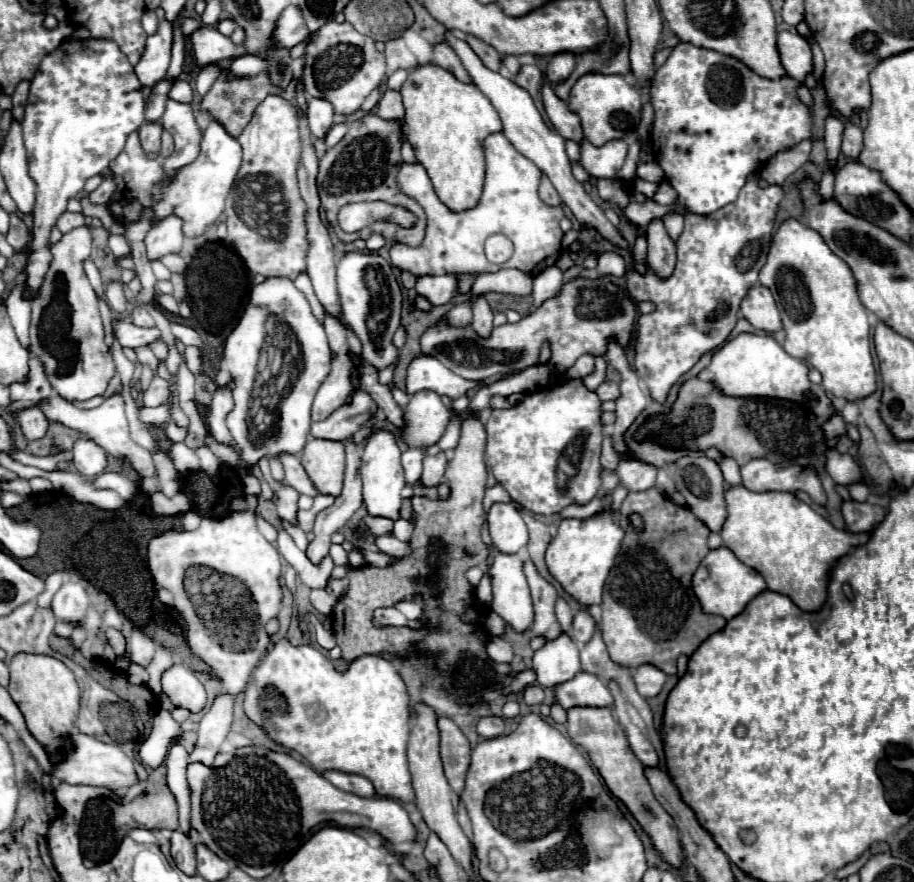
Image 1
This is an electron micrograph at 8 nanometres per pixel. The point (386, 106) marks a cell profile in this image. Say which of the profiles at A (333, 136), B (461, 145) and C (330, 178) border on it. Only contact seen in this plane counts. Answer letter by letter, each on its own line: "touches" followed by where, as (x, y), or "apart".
A: apart
B: touches (402, 105)
C: touches (387, 119)

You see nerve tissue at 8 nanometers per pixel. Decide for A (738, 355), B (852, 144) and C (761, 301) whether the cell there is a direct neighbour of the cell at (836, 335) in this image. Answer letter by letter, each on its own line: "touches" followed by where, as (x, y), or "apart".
A: touches (795, 357)
B: apart
C: touches (775, 302)

